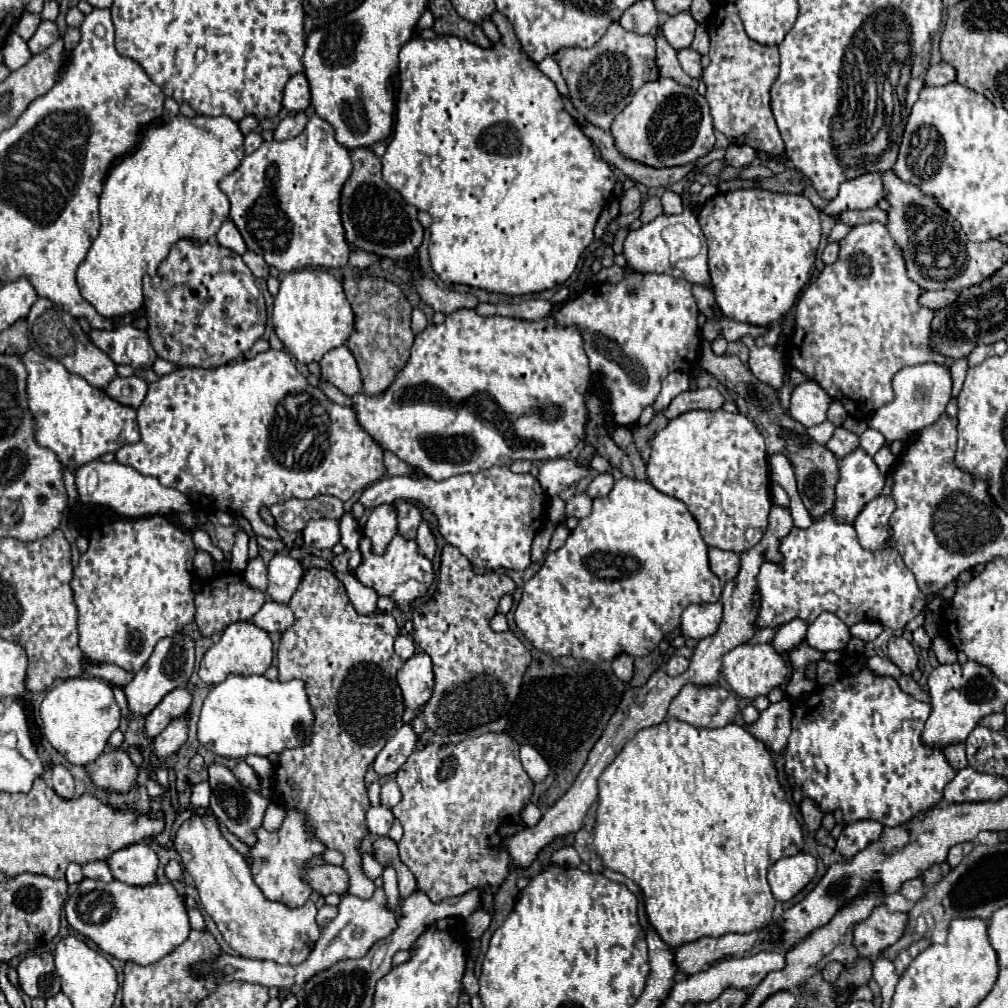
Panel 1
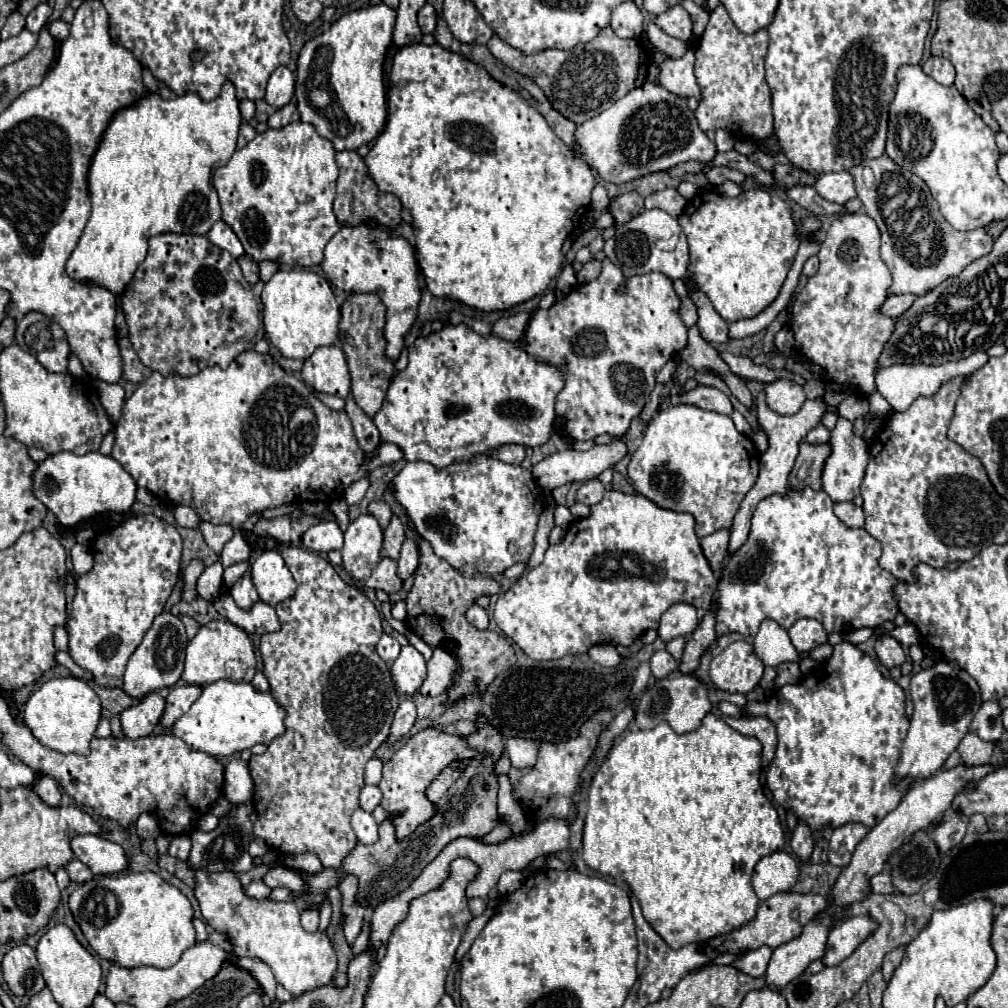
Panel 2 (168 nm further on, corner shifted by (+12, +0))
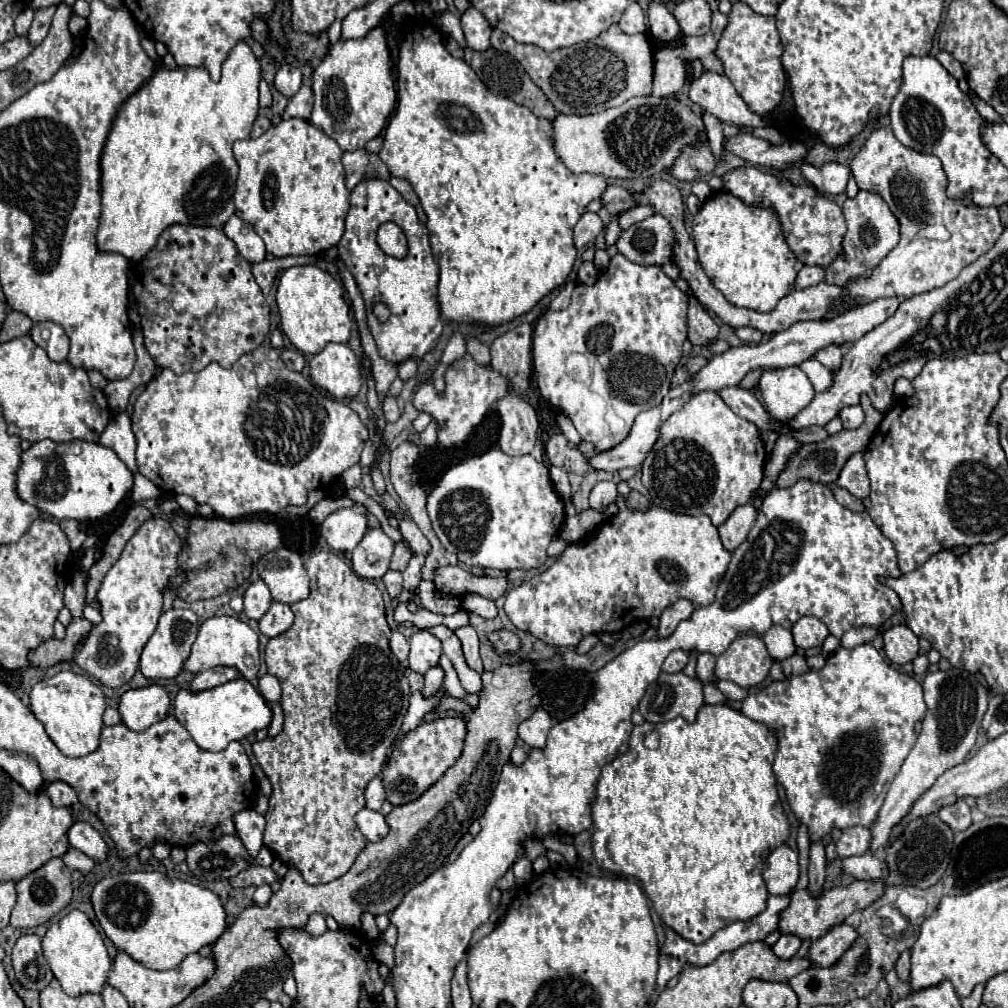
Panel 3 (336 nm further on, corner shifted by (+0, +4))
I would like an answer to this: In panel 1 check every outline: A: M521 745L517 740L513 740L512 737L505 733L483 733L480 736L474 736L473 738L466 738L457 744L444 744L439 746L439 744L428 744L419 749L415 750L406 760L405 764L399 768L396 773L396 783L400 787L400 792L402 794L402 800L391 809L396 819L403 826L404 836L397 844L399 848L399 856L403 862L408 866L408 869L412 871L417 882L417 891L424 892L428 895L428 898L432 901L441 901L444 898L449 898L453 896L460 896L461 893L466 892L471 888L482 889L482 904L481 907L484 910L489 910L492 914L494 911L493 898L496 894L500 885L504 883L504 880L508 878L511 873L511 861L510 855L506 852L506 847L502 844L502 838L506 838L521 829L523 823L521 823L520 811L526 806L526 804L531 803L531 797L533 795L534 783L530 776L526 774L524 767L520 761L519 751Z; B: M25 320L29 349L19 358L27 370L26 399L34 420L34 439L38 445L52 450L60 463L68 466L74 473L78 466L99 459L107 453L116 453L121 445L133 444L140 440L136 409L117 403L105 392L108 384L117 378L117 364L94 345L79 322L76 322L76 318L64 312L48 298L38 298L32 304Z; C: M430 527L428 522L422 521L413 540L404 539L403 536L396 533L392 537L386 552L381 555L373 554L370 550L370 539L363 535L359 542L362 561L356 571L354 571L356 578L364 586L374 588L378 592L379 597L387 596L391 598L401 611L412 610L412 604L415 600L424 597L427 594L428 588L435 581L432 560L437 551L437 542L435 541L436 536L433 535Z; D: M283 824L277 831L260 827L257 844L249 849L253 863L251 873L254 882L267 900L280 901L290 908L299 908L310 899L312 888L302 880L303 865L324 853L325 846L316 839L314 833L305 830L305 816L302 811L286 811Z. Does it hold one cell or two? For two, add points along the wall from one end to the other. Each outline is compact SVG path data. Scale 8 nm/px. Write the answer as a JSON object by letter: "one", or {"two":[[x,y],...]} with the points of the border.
{"A":"one","B":{"two":[[29,349],[57,359],[72,373],[83,377],[91,385],[104,389]]},"C":{"two":[[415,539],[417,550],[431,561]]},"D":"one"}

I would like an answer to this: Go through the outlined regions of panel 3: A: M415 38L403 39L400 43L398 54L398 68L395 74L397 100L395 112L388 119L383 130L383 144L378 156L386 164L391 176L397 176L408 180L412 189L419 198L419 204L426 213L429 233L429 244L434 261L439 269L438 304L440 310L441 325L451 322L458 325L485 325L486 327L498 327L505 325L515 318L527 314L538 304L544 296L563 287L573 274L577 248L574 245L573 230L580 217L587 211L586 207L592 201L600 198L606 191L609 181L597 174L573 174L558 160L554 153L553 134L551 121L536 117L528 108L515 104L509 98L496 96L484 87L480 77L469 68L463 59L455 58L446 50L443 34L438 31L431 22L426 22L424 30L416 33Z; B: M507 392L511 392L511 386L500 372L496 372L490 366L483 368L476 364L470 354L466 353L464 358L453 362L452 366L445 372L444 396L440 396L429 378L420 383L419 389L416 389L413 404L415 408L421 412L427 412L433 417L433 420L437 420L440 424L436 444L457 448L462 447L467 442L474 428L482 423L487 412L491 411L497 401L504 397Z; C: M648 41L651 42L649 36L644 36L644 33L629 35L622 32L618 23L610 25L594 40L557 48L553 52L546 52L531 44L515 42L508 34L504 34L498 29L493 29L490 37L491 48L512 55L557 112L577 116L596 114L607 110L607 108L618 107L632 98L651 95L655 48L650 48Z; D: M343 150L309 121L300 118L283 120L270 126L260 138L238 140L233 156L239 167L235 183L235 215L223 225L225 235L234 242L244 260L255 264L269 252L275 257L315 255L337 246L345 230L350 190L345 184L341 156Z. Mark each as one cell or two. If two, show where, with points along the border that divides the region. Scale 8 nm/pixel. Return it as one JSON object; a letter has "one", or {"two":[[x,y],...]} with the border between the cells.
{"A":"one","B":"one","C":"one","D":{"two":[[235,215],[251,225],[255,233],[262,240],[267,252]]}}

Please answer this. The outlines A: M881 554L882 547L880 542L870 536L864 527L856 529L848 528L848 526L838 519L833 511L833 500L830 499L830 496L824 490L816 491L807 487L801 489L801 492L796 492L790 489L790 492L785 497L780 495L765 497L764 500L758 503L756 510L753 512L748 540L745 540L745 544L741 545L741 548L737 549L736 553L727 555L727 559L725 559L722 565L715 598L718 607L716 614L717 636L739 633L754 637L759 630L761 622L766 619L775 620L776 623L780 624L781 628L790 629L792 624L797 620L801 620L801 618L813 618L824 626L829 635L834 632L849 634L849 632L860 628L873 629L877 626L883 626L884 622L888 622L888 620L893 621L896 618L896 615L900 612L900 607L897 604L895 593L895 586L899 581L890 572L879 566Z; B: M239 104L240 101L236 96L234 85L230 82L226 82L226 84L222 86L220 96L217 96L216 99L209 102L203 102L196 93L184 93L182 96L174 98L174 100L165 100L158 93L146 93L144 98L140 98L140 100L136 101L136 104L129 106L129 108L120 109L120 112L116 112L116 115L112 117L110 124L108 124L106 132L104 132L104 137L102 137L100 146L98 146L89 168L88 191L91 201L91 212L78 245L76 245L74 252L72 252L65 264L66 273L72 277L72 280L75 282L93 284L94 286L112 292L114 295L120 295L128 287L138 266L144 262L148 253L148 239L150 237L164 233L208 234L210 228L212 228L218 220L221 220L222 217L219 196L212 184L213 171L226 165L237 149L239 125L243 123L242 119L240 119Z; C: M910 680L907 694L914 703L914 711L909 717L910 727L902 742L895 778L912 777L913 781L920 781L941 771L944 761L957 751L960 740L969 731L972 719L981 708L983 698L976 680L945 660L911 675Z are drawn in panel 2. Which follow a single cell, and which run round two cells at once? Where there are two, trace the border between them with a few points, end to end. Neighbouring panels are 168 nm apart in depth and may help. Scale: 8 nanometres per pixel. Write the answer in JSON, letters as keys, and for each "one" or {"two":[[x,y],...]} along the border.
{"A":"one","B":"one","C":"one"}

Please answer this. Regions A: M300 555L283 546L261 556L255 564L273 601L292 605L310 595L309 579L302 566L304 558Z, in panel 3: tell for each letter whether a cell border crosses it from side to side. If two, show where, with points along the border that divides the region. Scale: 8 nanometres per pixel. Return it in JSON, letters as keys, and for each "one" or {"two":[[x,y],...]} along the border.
{"A":"one"}

